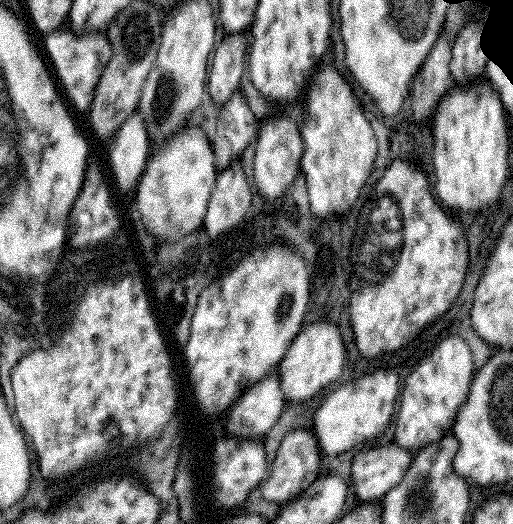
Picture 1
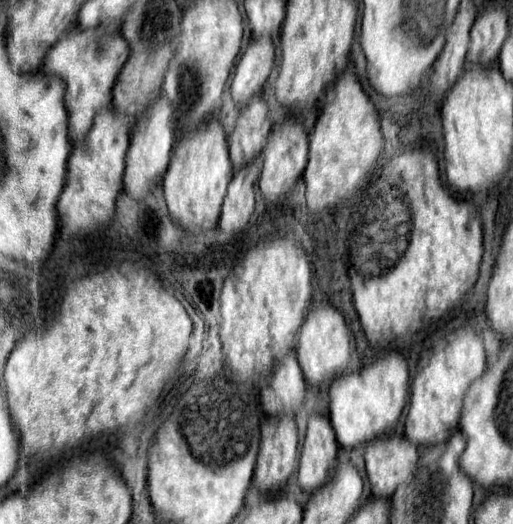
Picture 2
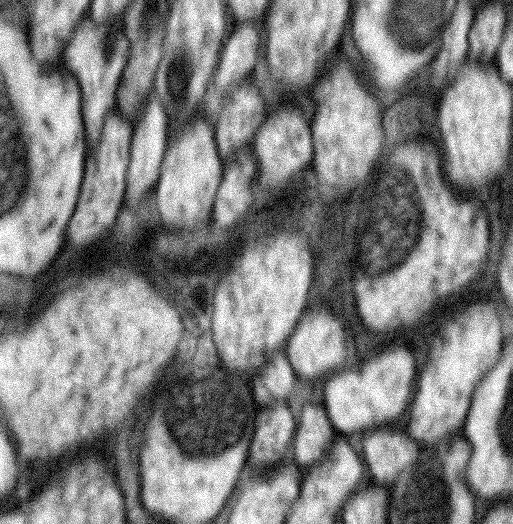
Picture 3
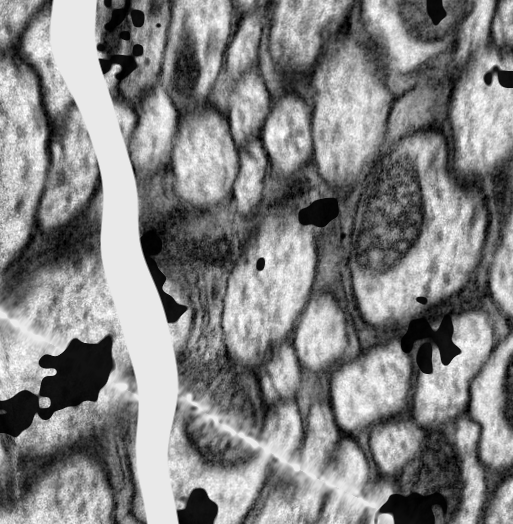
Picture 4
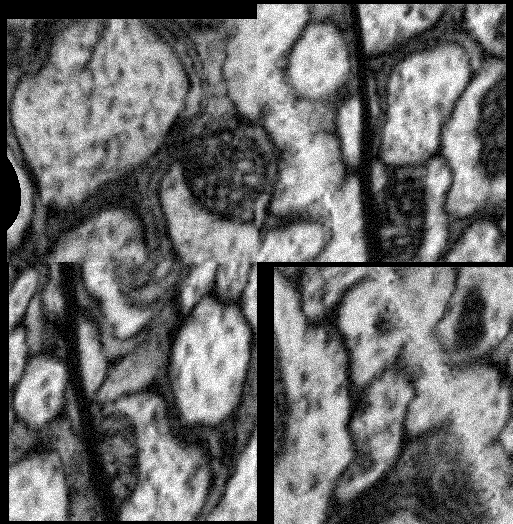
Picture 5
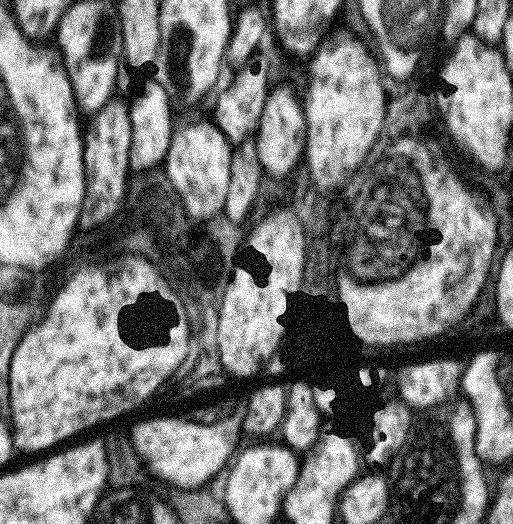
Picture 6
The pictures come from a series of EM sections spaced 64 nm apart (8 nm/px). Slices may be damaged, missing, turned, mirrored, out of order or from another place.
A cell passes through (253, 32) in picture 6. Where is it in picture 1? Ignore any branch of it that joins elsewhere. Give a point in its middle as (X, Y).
(227, 66)

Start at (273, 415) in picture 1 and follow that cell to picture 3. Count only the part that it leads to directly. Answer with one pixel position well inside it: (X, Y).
(273, 385)

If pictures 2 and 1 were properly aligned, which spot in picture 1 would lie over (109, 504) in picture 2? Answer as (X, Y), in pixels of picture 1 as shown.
(136, 508)

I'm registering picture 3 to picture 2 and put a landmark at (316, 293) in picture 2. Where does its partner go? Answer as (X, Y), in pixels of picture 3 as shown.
(314, 302)

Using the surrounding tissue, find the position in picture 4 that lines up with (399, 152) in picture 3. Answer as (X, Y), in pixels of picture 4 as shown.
(404, 148)

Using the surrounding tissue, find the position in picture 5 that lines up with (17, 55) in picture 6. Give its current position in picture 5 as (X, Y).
(295, 323)

